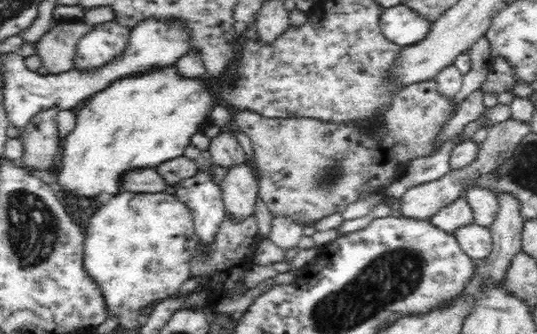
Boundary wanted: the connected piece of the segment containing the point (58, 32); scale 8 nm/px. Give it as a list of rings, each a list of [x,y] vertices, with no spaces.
[[[57,22],[53,24],[52,29],[45,33],[41,40],[38,41],[36,53],[42,60],[42,65],[49,71],[49,74],[65,73],[65,71],[73,70],[73,60],[71,57],[75,55],[75,45],[77,41],[81,40],[89,31],[94,29],[93,26],[85,24],[84,22]]]

